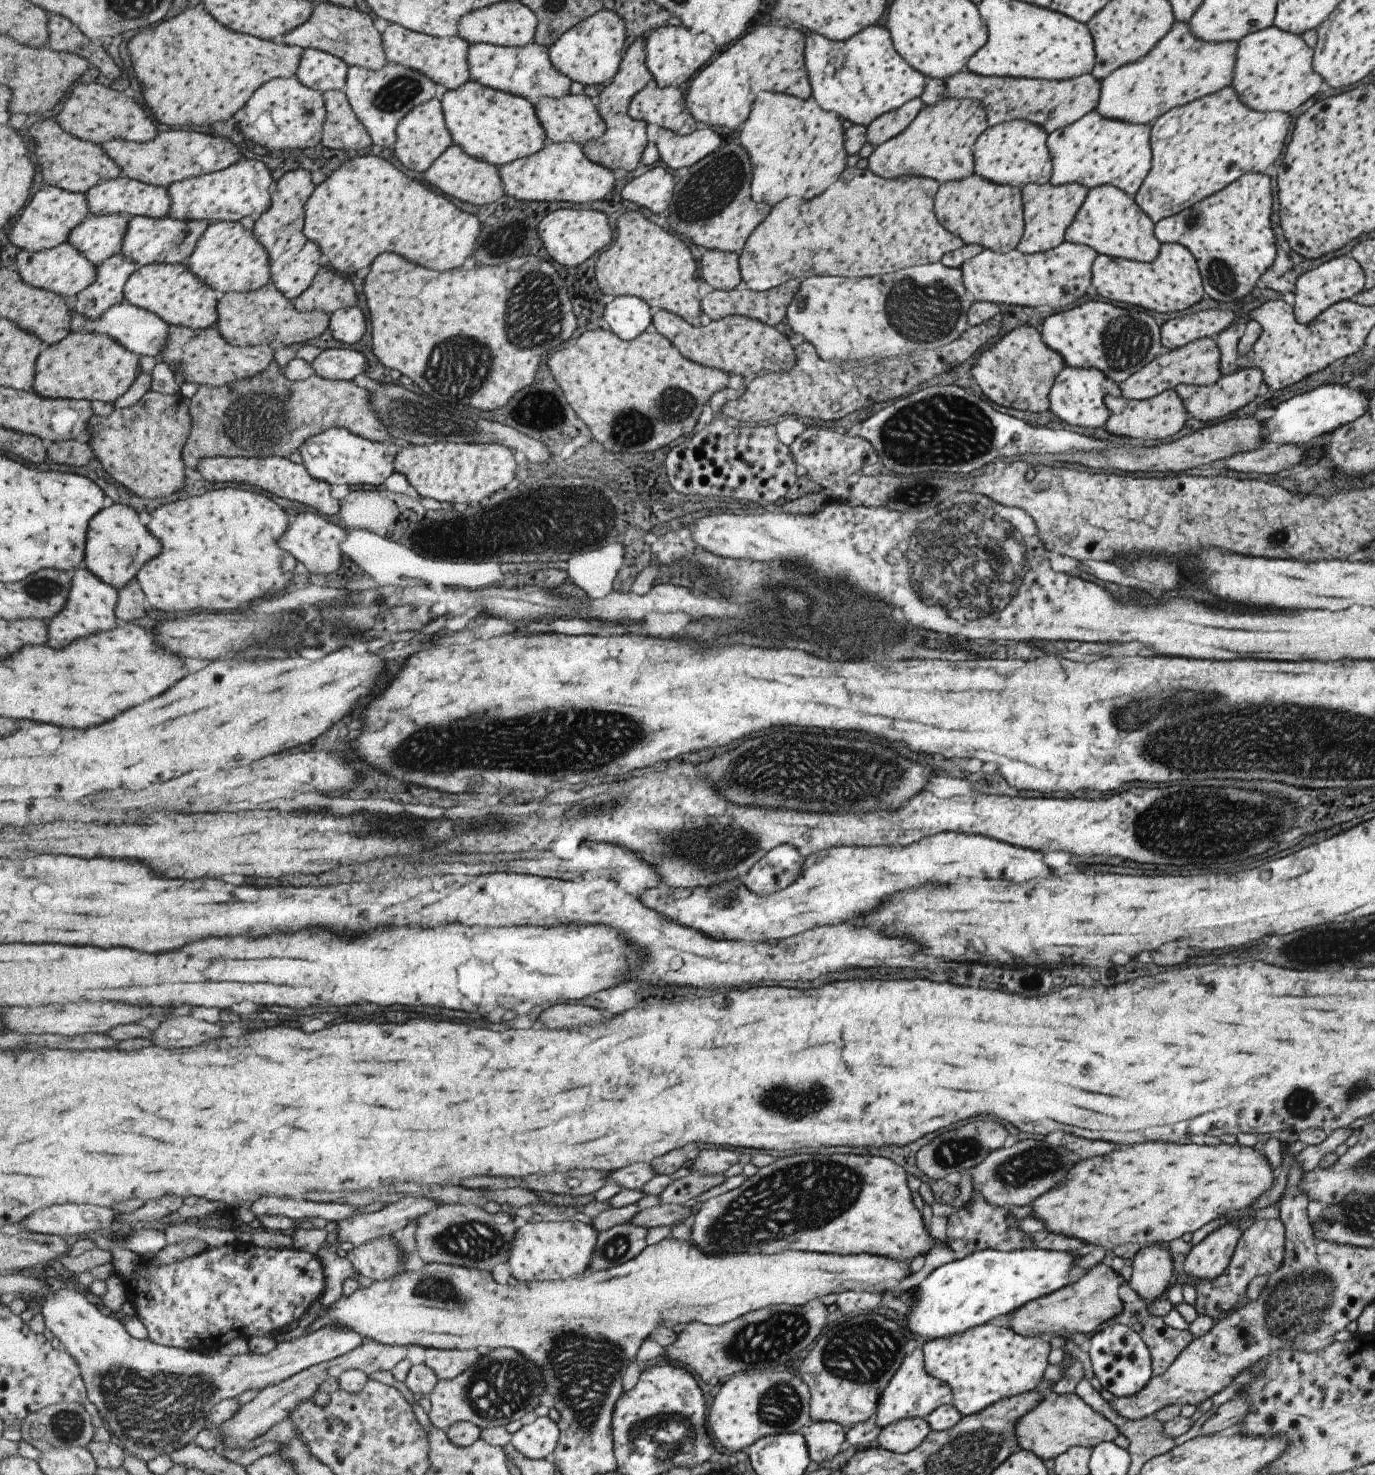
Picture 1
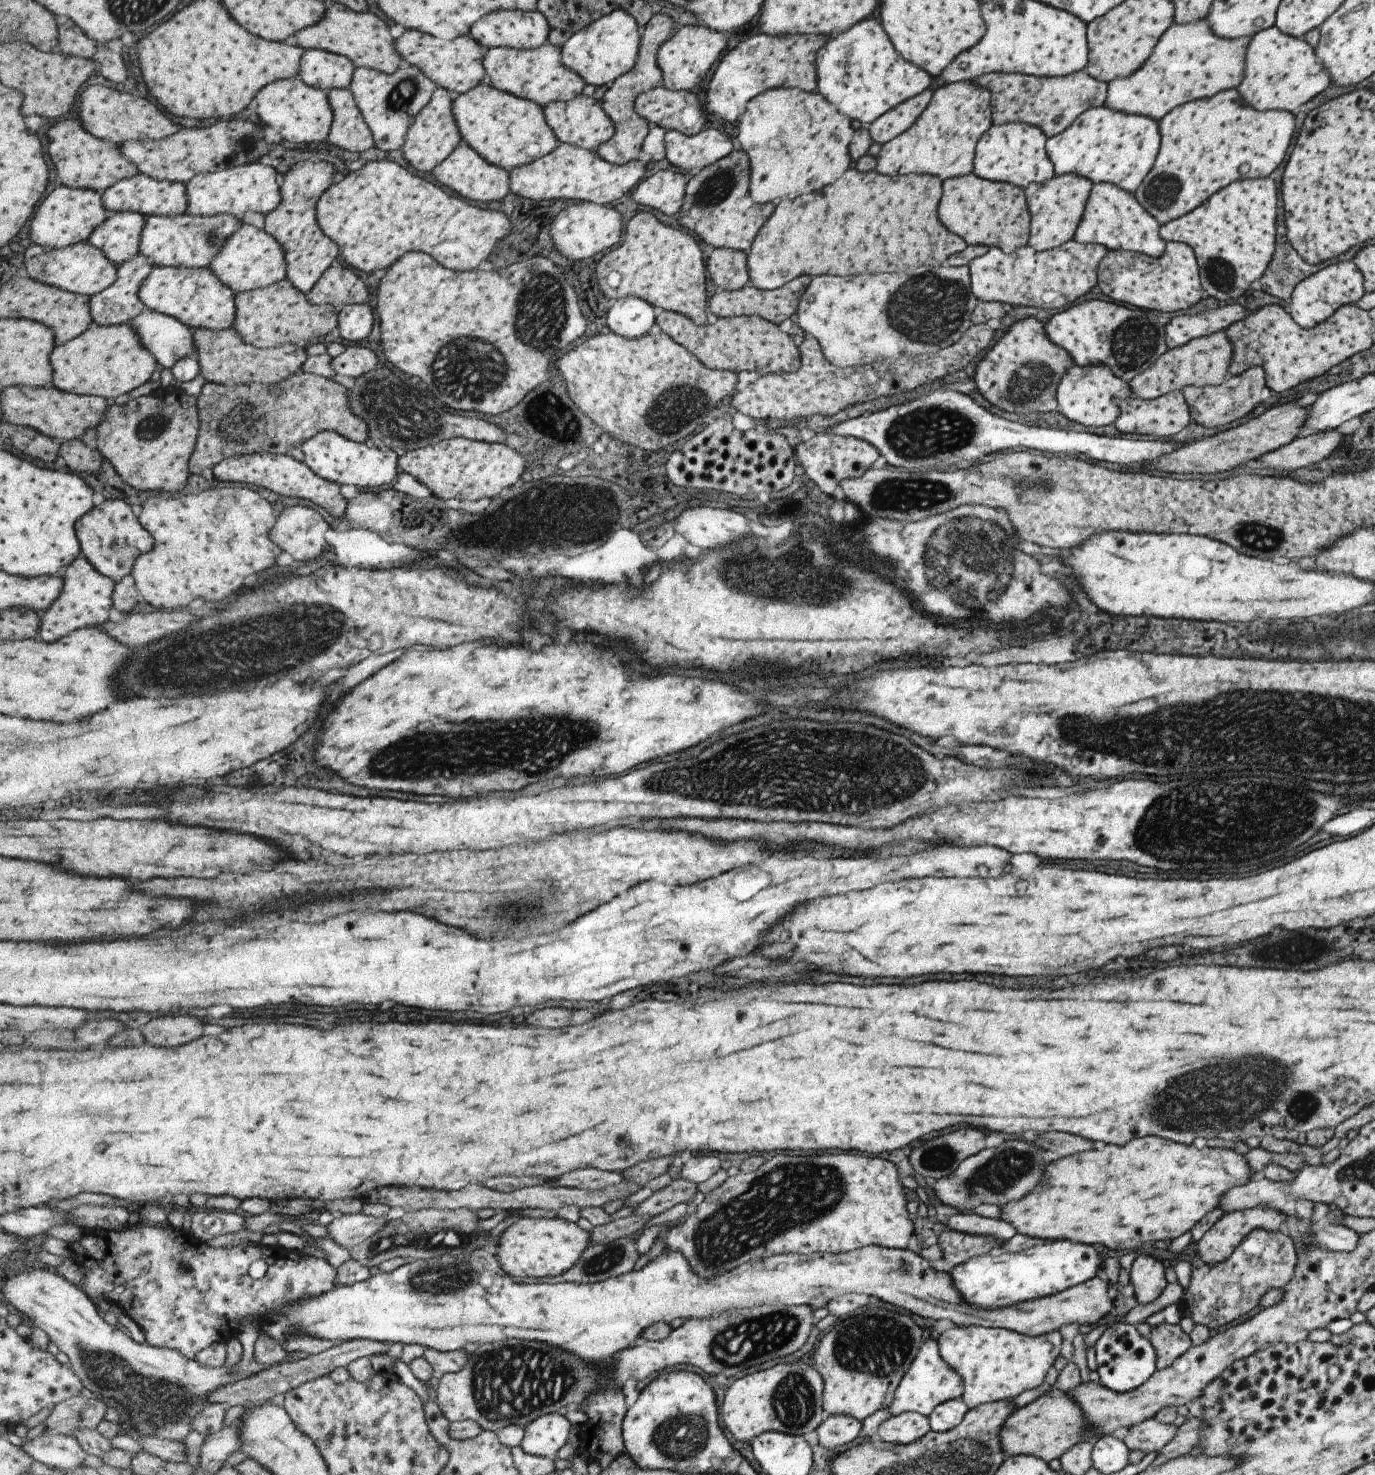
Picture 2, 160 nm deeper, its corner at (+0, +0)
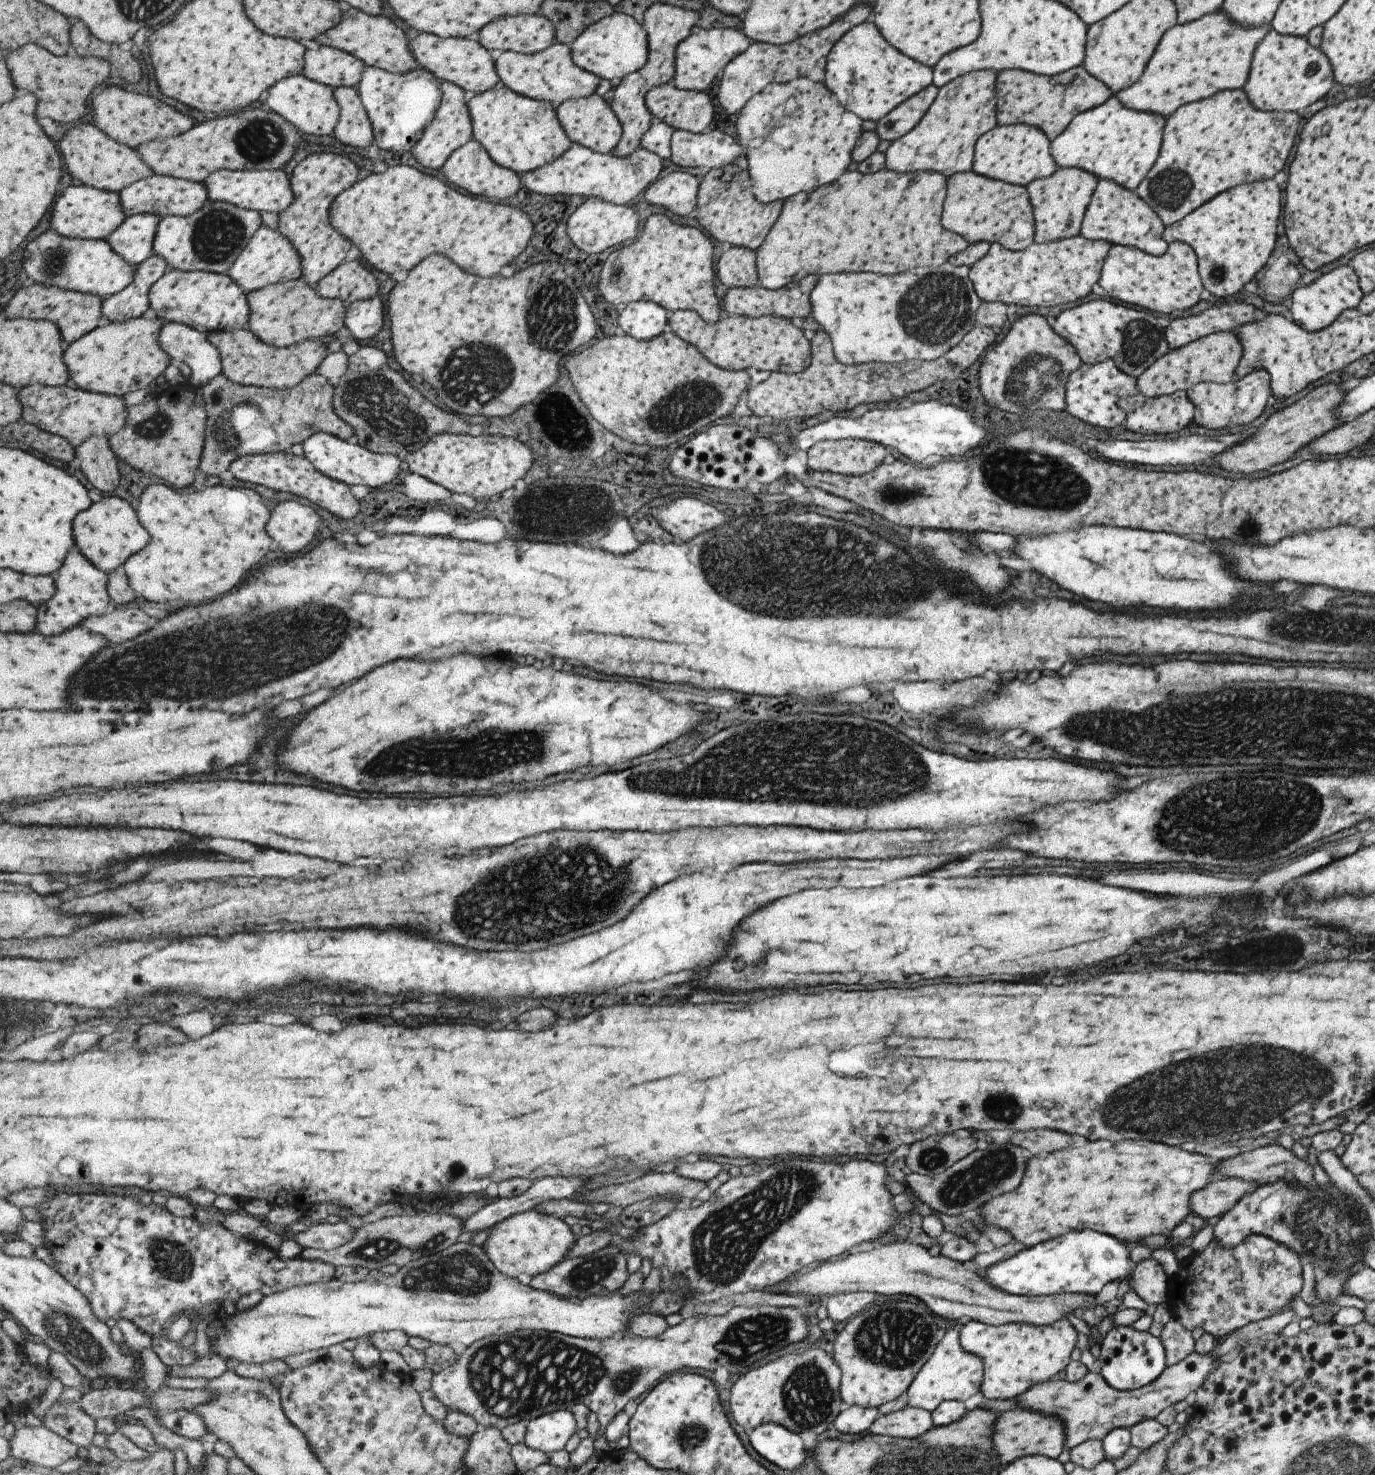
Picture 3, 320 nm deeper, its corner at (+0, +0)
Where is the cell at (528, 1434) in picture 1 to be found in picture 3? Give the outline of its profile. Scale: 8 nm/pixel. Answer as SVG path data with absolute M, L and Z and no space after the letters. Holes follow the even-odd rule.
M569 1409L551 1412L527 1424L525 1444L551 1456L563 1451L577 1432L575 1416Z

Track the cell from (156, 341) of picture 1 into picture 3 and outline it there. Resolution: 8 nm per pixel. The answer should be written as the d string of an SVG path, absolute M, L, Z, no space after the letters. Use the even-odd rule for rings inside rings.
M166 322L161 332L160 344L166 351L174 364L179 362L189 366L191 376L187 382L192 386L199 388L205 387L211 380L222 375L223 364L220 349L209 341L207 332L200 332L199 329L189 327L188 325L175 322Z

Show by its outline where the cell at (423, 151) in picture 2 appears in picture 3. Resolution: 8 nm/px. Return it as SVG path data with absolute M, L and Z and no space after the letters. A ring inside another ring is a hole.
M442 81L444 99L433 122L428 125L423 138L411 151L415 160L425 168L441 170L449 157L458 149L474 139L474 126L468 102L465 102L465 89L453 82Z

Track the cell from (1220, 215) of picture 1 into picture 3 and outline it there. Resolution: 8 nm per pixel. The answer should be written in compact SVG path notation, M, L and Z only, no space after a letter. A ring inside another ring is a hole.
M1272 179L1239 184L1225 190L1194 209L1190 214L1174 224L1164 226L1162 240L1167 245L1173 241L1187 244L1196 255L1198 274L1205 294L1227 298L1241 291L1245 284L1255 281L1256 274L1264 268L1275 246L1278 236L1277 220L1281 212L1281 191Z

